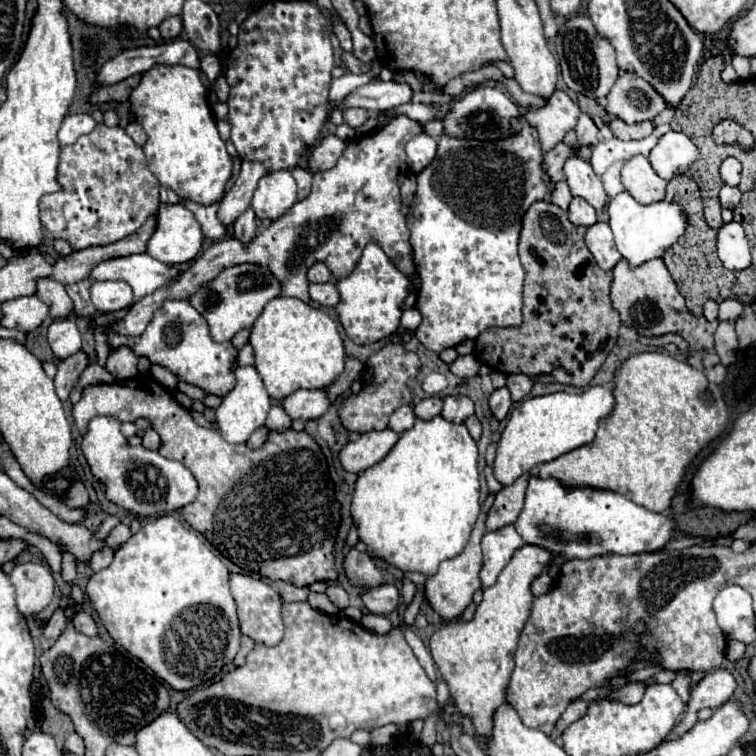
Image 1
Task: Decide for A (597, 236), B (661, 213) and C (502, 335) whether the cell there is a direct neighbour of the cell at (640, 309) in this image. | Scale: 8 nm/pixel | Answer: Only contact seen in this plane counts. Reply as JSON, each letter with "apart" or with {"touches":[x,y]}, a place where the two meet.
{"A":{"touches":[614,265]},"B":{"touches":[640,264]},"C":{"touches":[611,301]}}

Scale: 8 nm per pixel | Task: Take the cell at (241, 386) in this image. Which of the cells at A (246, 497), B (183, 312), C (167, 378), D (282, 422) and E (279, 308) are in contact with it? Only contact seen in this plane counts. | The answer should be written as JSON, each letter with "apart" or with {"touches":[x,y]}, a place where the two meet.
{"A":{"touches":[224,438]},"B":{"touches":[233,384]},"C":"apart","D":{"touches":[267,414]},"E":{"touches":[263,384]}}

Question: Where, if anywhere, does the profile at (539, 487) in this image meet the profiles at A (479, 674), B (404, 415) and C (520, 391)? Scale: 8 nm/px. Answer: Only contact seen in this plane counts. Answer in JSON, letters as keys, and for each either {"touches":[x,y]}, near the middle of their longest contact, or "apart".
{"A":{"touches":[542,548]},"B":"apart","C":"apart"}

